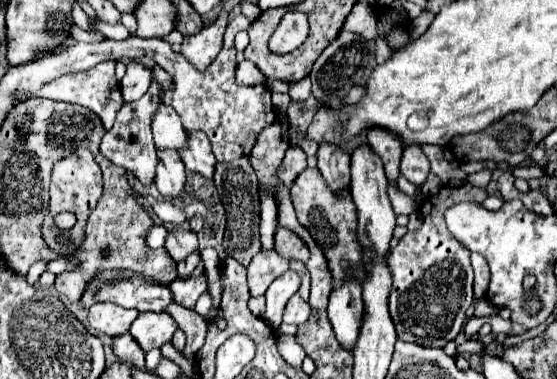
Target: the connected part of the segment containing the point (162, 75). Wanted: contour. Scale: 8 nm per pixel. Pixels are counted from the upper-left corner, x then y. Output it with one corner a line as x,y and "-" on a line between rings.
155,65
152,68
152,76
156,81
158,81
158,83
160,83
162,93
164,93
164,91
168,91
168,89
172,89
172,77
170,77
162,67

